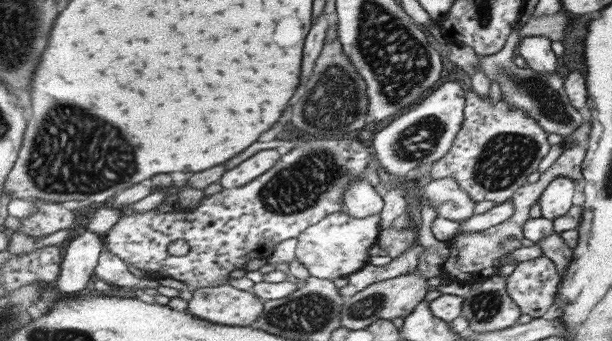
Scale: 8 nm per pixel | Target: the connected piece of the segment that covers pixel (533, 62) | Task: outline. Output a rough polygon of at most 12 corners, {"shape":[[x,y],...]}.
{"shape":[[543,35],[514,46],[526,67],[553,73],[561,67]]}

